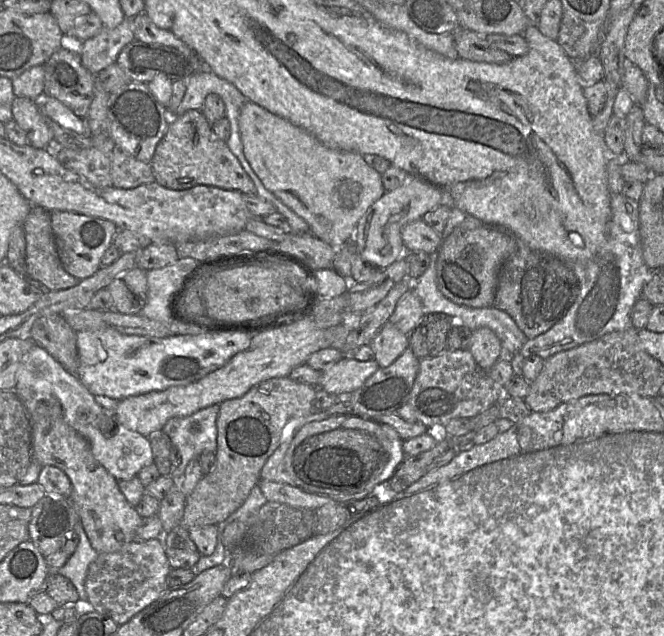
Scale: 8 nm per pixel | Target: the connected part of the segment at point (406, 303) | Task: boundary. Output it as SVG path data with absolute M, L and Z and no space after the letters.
M412 287L399 299L388 322L393 324L403 334L409 336L423 316L421 300Z

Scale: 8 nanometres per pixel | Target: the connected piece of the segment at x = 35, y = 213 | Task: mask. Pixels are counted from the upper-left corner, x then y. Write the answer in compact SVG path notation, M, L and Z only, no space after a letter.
M33 206L22 228L26 241L27 276L37 281L46 291L59 291L76 286L80 280L70 275L59 259L51 227L50 212L40 206Z

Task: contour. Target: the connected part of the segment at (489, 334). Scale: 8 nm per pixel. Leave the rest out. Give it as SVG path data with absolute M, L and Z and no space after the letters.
M482 327L472 331L469 352L478 366L488 371L499 359L501 341L489 328Z

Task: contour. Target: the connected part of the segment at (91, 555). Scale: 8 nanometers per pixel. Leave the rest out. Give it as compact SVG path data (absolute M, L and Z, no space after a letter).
M80 519L76 522L74 530L79 536L79 543L74 553L68 557L57 573L68 578L75 586L79 594L81 610L89 609L87 606L85 580L89 565L97 558L99 553L91 546Z

